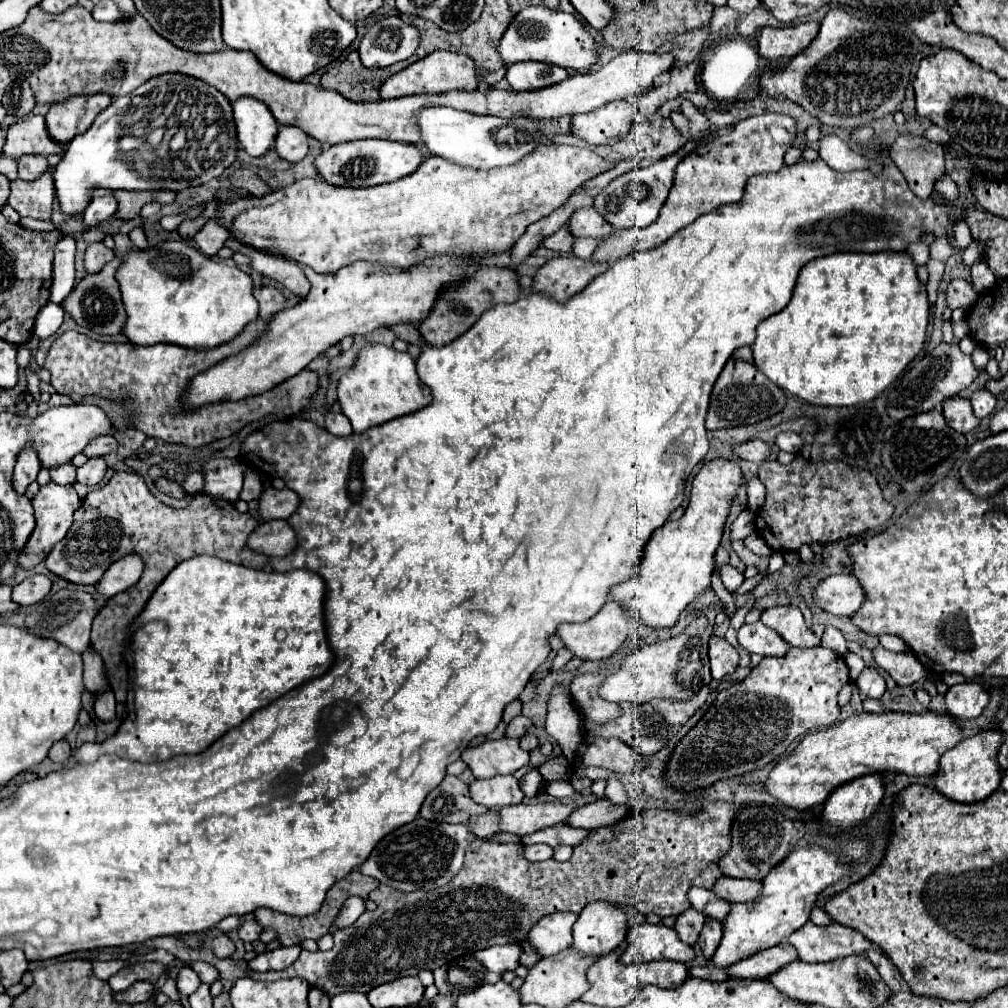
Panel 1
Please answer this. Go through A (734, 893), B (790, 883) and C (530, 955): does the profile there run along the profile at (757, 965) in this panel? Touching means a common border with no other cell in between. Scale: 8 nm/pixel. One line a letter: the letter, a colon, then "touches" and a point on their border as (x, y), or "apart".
A: apart
B: touches (756, 953)
C: apart

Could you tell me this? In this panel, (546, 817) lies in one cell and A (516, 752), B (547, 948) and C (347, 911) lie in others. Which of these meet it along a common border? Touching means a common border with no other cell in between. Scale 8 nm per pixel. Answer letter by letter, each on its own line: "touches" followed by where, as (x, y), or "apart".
A: apart
B: apart
C: apart

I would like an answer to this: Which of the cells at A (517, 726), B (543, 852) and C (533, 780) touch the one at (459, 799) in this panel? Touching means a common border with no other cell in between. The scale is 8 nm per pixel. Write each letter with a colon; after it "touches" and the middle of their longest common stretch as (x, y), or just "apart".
A: apart
B: apart
C: apart

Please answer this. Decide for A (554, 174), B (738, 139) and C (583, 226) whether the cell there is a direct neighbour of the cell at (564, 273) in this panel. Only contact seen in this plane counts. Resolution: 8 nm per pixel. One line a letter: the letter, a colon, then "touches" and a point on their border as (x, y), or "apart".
A: apart
B: touches (599, 262)
C: apart

